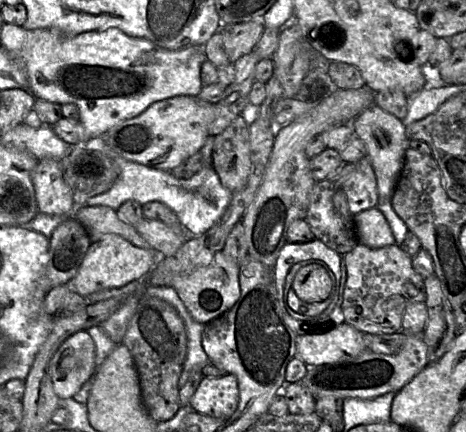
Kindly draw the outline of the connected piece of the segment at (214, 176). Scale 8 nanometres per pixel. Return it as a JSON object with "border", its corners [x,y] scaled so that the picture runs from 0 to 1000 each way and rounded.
{"border":[[[219,315],[200,317],[176,338],[208,347],[234,361],[255,389],[255,410],[232,442],[191,458],[185,477],[230,477],[245,486],[275,463],[313,472],[341,465],[365,479],[382,500],[397,532],[408,546],[427,546],[453,528],[483,491],[500,444],[479,431],[472,412],[455,384],[455,345],[461,315],[446,315],[438,336],[427,347],[442,382],[416,407],[403,414],[384,414],[367,396],[350,396],[318,387],[264,366],[227,333]]]}

